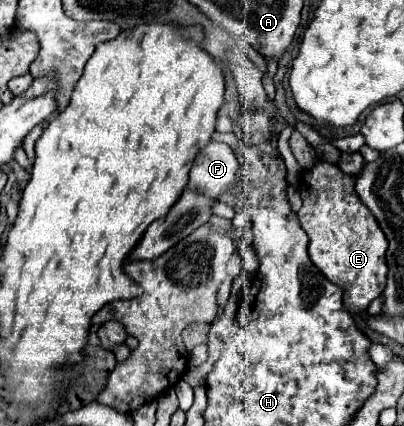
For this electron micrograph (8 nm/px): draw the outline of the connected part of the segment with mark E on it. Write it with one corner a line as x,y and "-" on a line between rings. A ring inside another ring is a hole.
316,160
316,164
302,174
300,194
304,206
298,212
300,224
310,238
310,260
330,282
344,288
344,304
352,314
366,310
368,304
384,292
388,274
388,240
372,212
368,212
366,204
354,192
354,182
356,176
342,172
338,164

